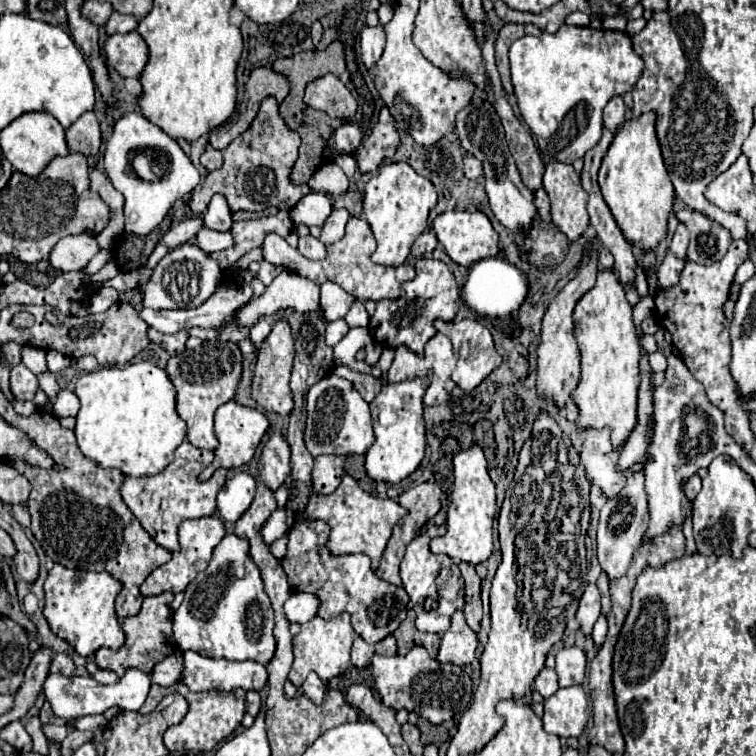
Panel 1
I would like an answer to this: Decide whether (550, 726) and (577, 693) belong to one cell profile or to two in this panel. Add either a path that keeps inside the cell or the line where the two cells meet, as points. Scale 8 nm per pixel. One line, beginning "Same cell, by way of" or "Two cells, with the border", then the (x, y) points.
Same cell, by way of (559, 719), (566, 700)

